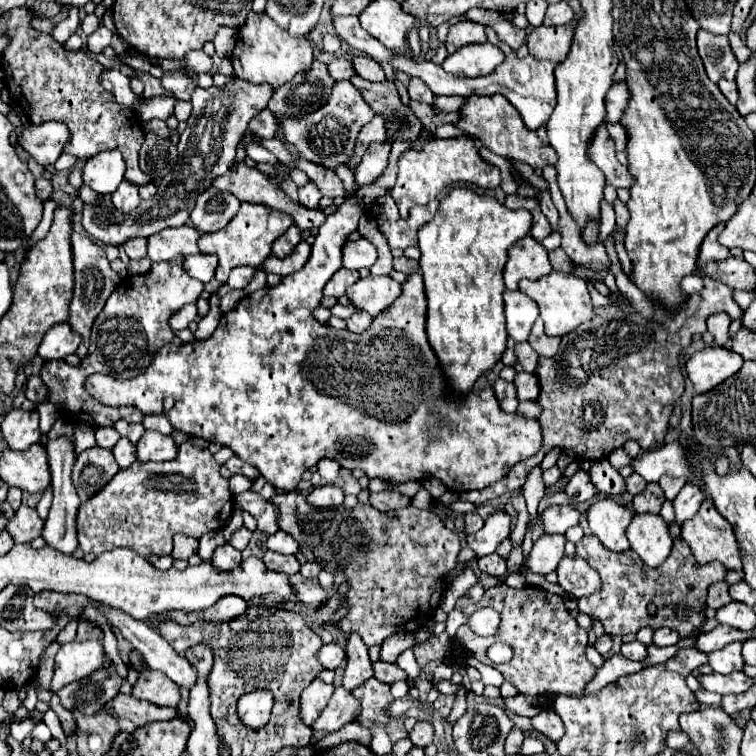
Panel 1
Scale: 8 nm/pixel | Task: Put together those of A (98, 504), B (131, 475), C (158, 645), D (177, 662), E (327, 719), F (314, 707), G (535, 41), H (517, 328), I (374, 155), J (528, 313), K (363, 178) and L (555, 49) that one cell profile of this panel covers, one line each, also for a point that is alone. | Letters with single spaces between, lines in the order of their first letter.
A B
C D
E
F
G L
H J
I K

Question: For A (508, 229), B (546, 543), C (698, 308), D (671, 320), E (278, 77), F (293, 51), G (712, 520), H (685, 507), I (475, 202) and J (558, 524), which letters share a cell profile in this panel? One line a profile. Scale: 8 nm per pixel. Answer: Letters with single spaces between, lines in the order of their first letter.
A I
B
C D
E F
G
H
J

